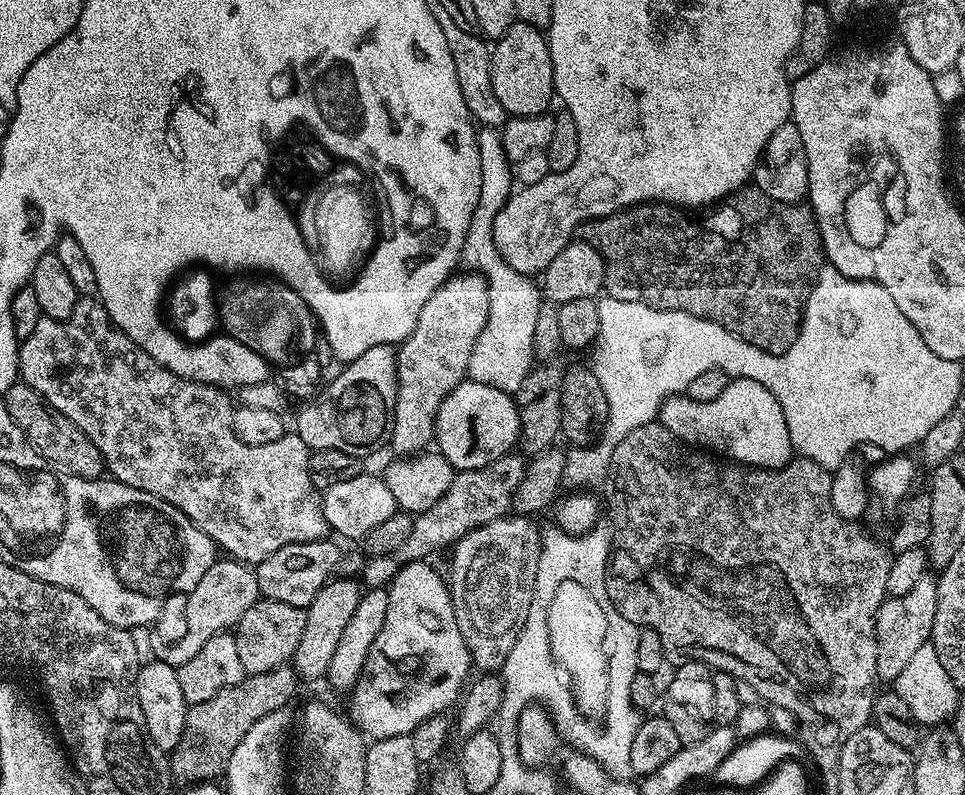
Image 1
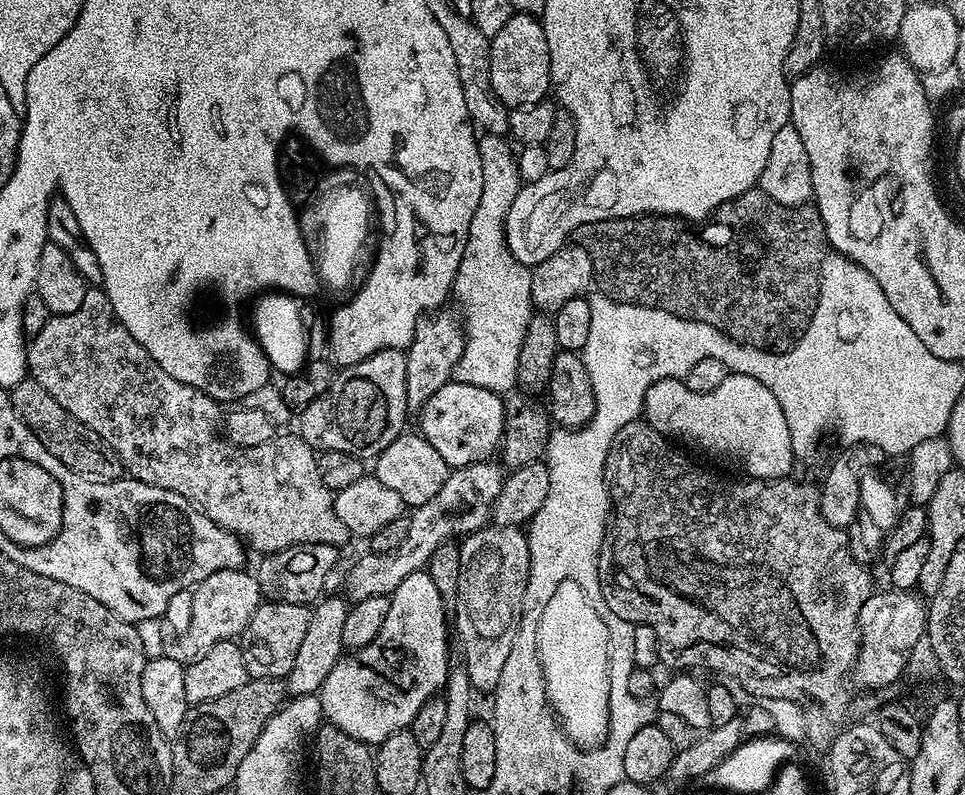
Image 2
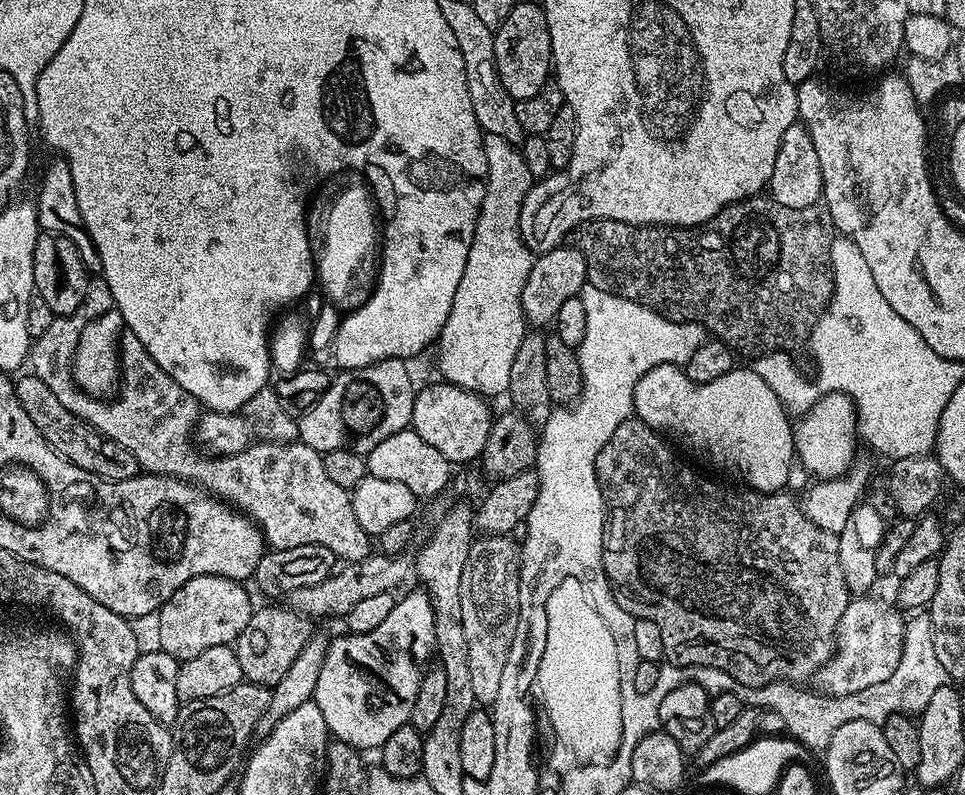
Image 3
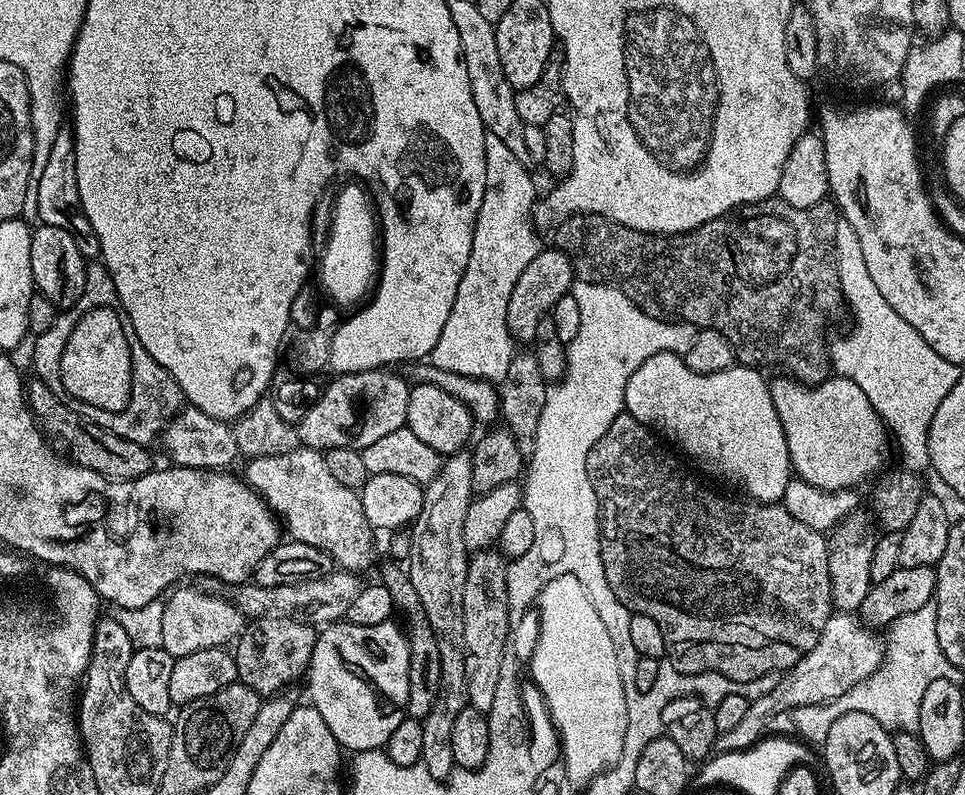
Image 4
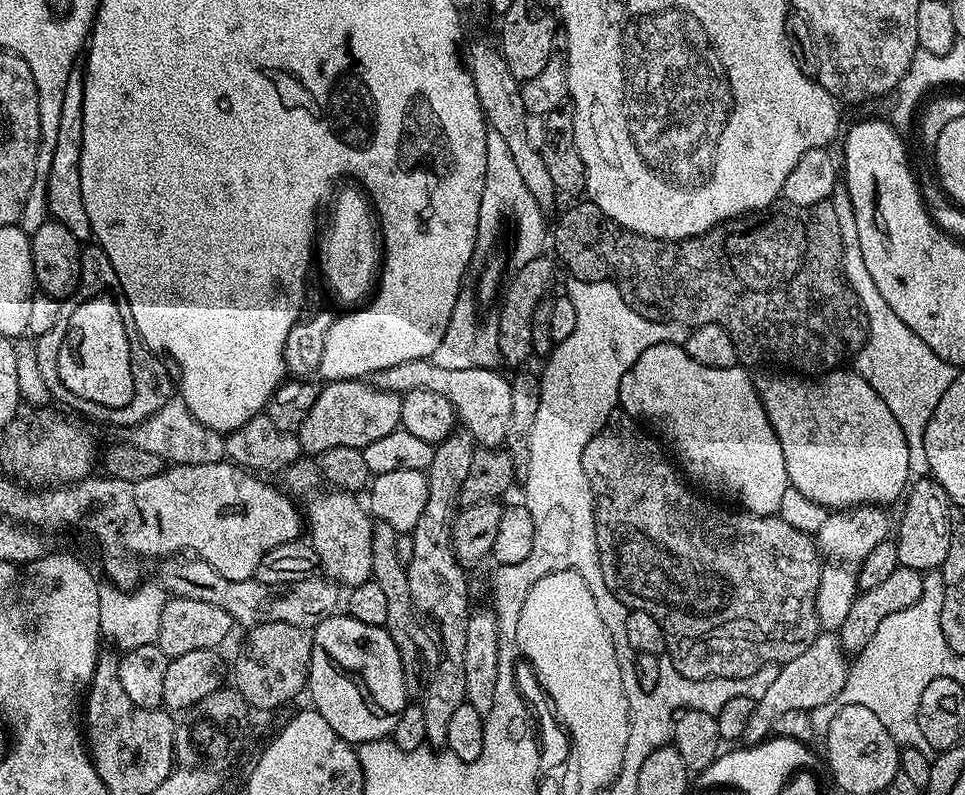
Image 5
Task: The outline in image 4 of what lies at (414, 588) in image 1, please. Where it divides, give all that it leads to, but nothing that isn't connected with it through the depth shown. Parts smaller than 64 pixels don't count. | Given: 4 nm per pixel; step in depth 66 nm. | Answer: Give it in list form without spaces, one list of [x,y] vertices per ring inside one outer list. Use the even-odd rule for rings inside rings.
[[[395,619],[378,622],[378,626],[358,626],[347,622],[327,625],[317,635],[314,654],[308,663],[306,681],[311,707],[322,714],[330,734],[349,753],[383,749],[390,734],[406,719],[405,709],[410,698],[410,646],[405,629]]]

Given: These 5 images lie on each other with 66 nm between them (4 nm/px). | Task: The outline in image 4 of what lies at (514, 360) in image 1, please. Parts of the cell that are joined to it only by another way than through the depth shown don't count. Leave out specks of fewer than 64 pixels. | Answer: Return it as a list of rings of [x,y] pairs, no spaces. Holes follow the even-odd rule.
[[[499,142],[489,143],[486,190],[476,219],[470,262],[466,262],[462,282],[458,282],[458,294],[454,294],[450,318],[446,318],[442,335],[430,353],[430,363],[442,370],[479,380],[501,382],[506,377],[514,355],[514,341],[506,318],[510,294],[514,294],[522,270],[526,270],[542,250],[542,243],[532,229],[534,209],[538,204],[536,184],[527,171],[526,165],[506,146]]]

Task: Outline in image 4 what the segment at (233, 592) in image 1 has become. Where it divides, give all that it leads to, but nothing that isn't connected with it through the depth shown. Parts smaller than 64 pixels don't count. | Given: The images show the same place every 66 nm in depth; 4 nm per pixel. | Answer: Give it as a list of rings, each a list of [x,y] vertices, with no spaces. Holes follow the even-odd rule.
[[[176,586],[167,593],[166,599],[164,600],[164,609],[162,610],[162,642],[160,643],[161,648],[165,648],[167,652],[171,654],[173,658],[178,656],[185,656],[186,654],[194,654],[194,650],[210,650],[211,648],[223,648],[231,645],[235,641],[236,637],[244,631],[246,623],[246,617],[243,612],[237,610],[236,605],[232,603],[231,599],[225,598],[223,595],[214,592],[205,592],[203,587],[196,586],[196,588],[180,588],[184,586]]]

